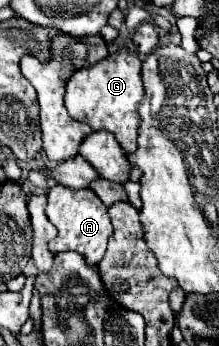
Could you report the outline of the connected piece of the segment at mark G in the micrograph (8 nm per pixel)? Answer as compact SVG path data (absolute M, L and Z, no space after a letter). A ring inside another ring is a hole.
M120 48L116 54L100 60L98 64L76 70L74 76L68 80L64 94L68 114L74 120L86 122L94 130L112 132L124 150L134 152L140 128L138 106L144 98L144 84L140 70L142 60L128 48Z

